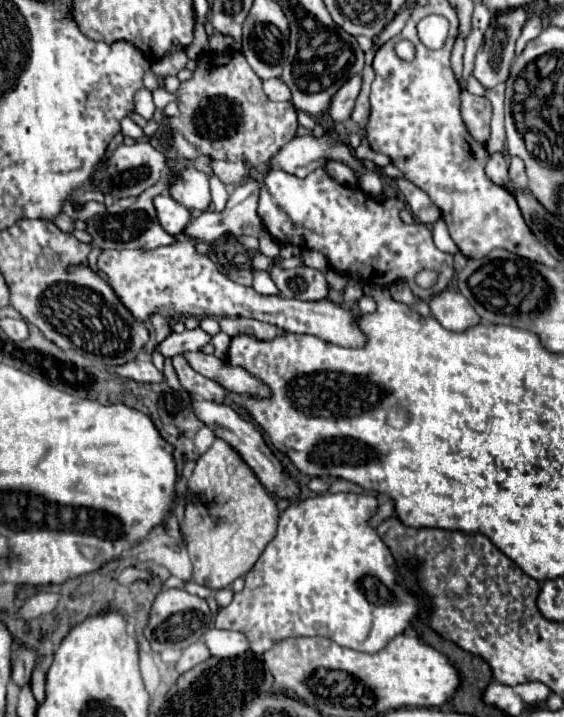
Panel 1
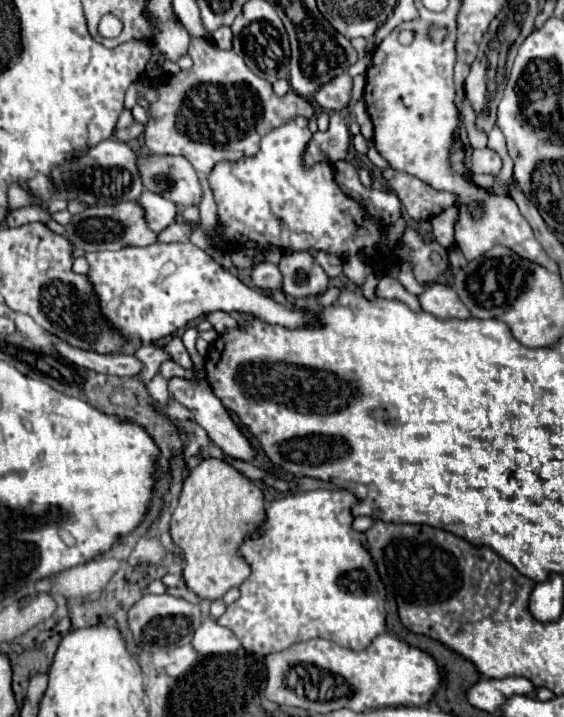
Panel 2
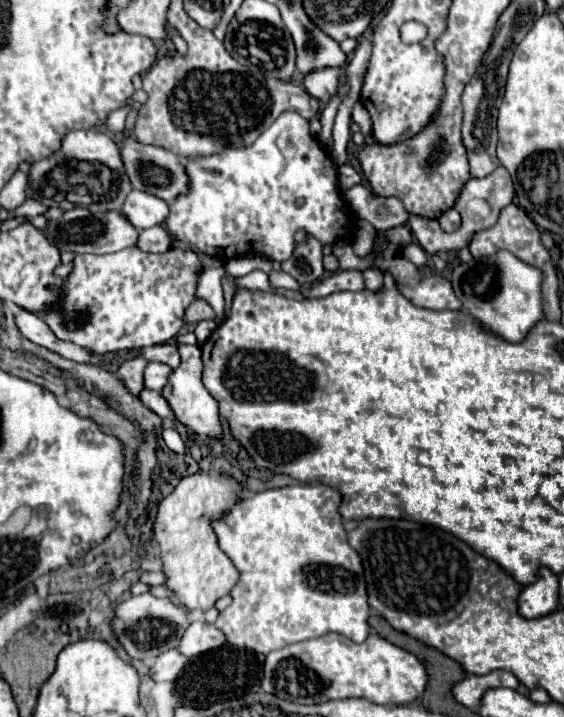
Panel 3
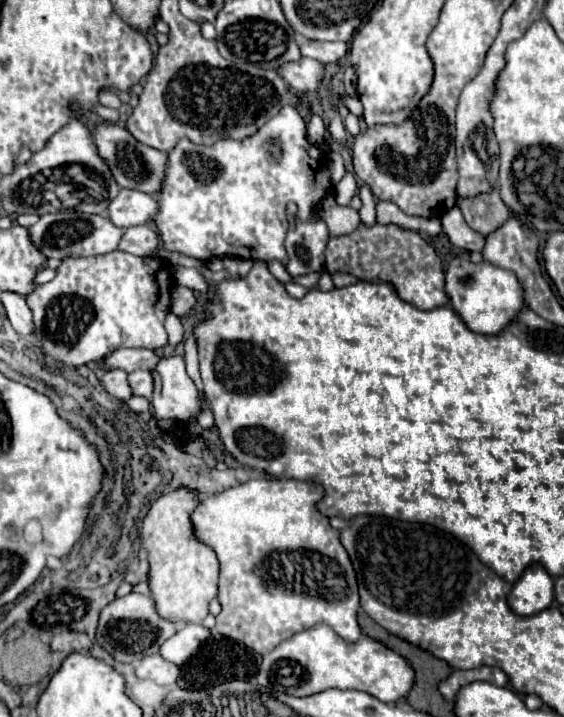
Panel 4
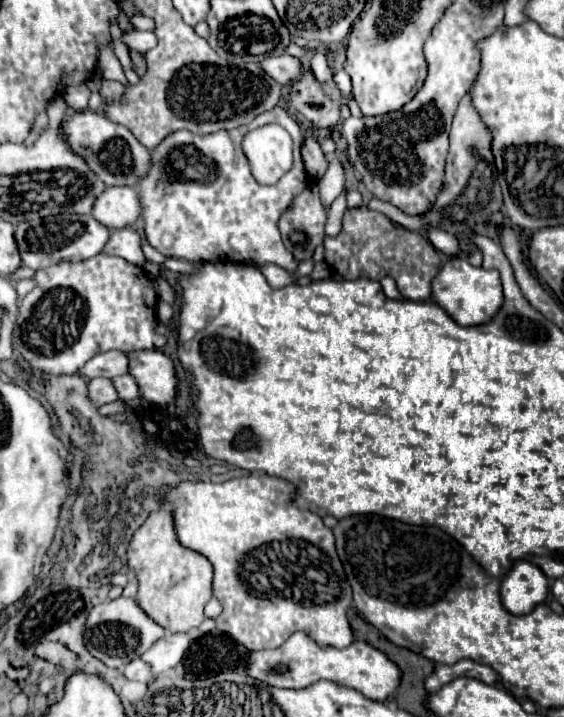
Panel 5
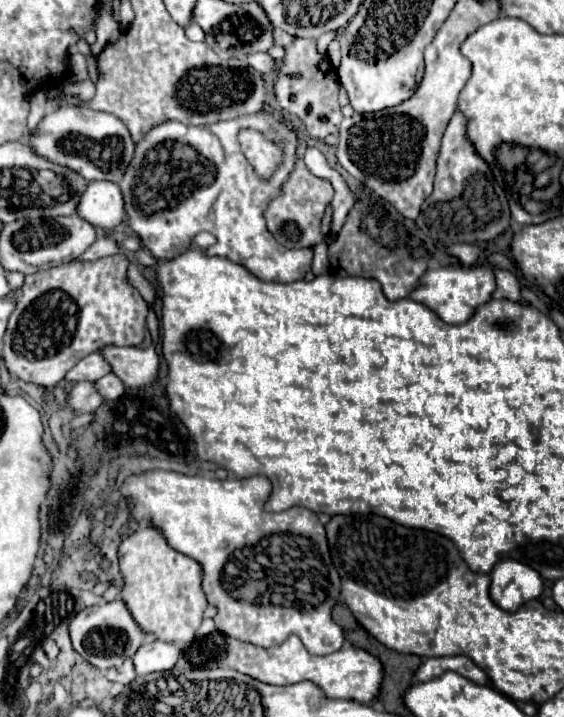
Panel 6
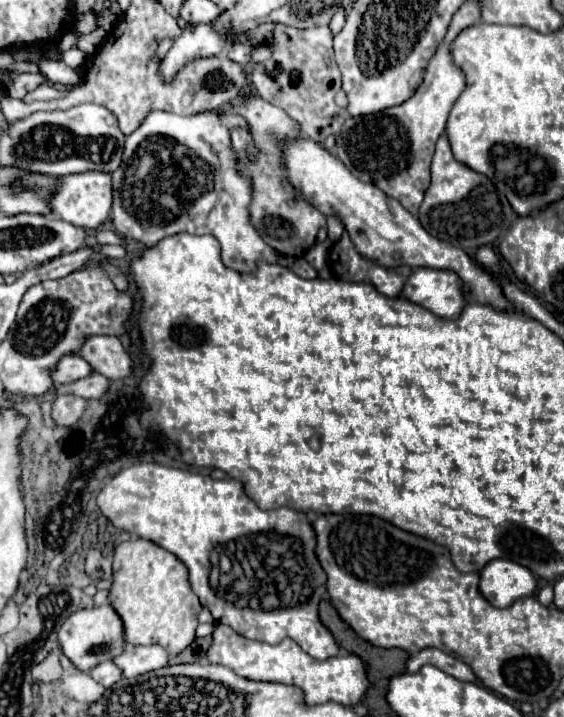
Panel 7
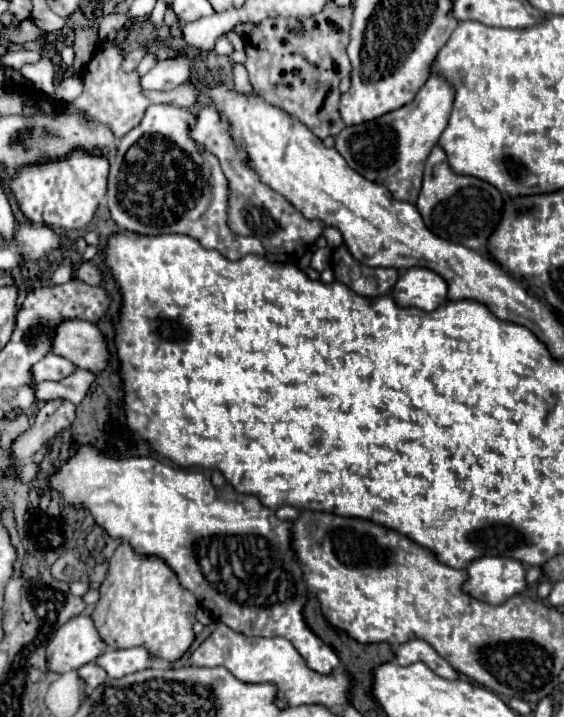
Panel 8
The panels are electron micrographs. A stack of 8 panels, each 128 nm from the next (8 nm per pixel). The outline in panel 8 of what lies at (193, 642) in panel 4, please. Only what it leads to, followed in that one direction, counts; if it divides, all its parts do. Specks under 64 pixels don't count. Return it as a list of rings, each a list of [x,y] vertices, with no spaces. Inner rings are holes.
[[[110,648],[100,658],[96,658],[96,664],[106,670],[108,678],[124,678],[132,672],[152,666],[152,658],[144,648],[128,648],[128,650]]]

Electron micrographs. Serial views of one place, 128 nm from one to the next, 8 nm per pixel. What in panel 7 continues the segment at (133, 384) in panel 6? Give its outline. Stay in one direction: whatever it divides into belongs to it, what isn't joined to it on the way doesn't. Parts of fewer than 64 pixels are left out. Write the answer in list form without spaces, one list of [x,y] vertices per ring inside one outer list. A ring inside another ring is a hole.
[[[86,336],[86,344],[78,354],[108,380],[118,380],[132,372],[132,360],[116,336]]]

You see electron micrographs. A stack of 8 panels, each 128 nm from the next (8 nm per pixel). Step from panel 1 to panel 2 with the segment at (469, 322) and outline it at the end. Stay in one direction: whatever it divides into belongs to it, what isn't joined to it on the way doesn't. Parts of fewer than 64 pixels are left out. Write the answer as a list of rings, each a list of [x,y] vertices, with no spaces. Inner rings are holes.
[[[434,282],[432,288],[426,288],[420,296],[418,302],[424,312],[434,314],[436,318],[468,318],[470,312],[468,308],[460,302],[456,292],[440,282]]]

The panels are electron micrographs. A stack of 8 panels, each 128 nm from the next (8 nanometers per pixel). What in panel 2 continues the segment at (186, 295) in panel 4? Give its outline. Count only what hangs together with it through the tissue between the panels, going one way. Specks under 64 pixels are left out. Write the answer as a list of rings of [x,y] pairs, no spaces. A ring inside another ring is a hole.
[[[220,310],[206,314],[206,320],[208,320],[208,322],[214,326],[214,330],[220,332],[220,334],[222,334],[226,328],[236,326],[236,320],[234,320],[228,312],[220,312]]]

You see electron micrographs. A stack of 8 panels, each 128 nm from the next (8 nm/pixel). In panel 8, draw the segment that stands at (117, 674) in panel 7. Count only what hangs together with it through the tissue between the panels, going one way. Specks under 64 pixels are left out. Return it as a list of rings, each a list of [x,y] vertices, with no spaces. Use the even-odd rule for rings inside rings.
[[[90,662],[90,664],[84,664],[82,668],[78,668],[78,676],[86,682],[86,686],[90,686],[90,688],[96,688],[96,686],[100,686],[104,680],[106,680],[106,672],[100,668],[100,666],[96,666],[94,662]]]

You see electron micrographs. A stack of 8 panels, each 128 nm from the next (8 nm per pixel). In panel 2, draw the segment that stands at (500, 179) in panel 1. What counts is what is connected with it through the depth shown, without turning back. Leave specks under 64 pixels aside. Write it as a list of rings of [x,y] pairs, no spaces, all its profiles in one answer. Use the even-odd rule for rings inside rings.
[[[478,148],[472,156],[472,172],[474,174],[492,174],[496,176],[502,168],[500,156],[490,148]]]

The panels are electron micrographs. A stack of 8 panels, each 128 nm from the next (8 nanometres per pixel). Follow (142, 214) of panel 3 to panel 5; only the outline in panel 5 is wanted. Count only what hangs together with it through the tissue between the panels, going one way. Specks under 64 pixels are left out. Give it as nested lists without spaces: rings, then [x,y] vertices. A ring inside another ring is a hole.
[[[108,186],[98,198],[92,208],[92,216],[100,220],[110,230],[130,226],[138,220],[142,208],[140,208],[140,198],[134,188],[124,188],[124,186]]]

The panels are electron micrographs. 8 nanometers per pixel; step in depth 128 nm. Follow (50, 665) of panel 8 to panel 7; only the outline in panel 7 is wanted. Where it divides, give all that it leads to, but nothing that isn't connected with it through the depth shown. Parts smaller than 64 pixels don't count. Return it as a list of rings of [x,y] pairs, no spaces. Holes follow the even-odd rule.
[[[102,604],[90,610],[80,610],[68,616],[68,620],[58,628],[58,644],[62,654],[78,668],[90,670],[104,660],[112,660],[122,654],[124,638],[122,638],[122,622],[110,604]]]

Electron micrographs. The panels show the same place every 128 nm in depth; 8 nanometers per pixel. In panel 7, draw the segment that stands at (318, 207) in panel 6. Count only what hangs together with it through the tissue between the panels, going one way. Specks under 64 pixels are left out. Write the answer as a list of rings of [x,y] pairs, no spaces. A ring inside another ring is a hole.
[[[258,94],[244,96],[238,104],[232,104],[228,108],[218,110],[218,114],[238,114],[246,118],[250,128],[234,128],[230,130],[230,140],[234,152],[238,158],[238,172],[250,180],[252,186],[252,202],[248,206],[252,226],[260,232],[260,236],[270,236],[266,240],[268,246],[276,248],[280,256],[302,256],[306,250],[316,242],[316,234],[320,228],[326,226],[326,218],[308,202],[302,198],[296,198],[294,190],[290,186],[282,184],[280,174],[280,142],[286,138],[300,136],[300,128],[294,120],[288,118],[288,114],[270,102],[262,100]],[[256,158],[256,160],[250,160]]]

